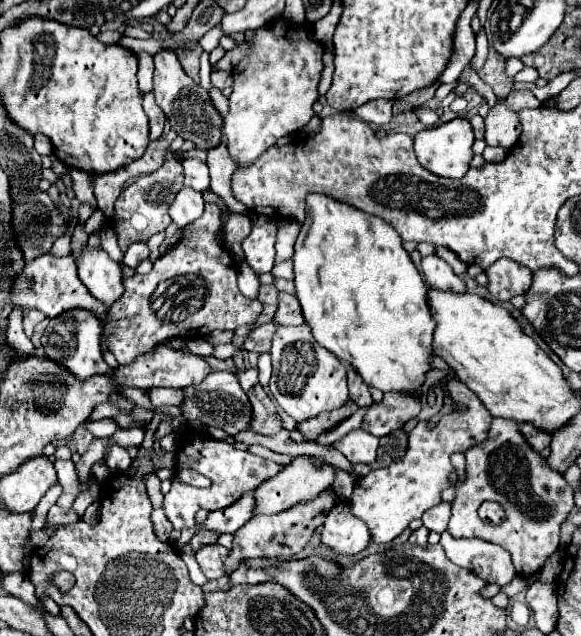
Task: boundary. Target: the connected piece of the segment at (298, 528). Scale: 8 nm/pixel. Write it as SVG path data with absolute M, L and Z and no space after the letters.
M328 487L318 495L316 501L312 499L312 501L298 503L298 507L280 511L276 515L254 515L244 527L240 527L240 531L236 531L230 557L226 559L226 571L230 573L230 571L238 569L238 563L242 559L250 559L250 557L268 557L268 559L294 557L310 541L316 527L320 527L324 523L328 511L334 505L336 505L336 493L334 493L334 487Z

